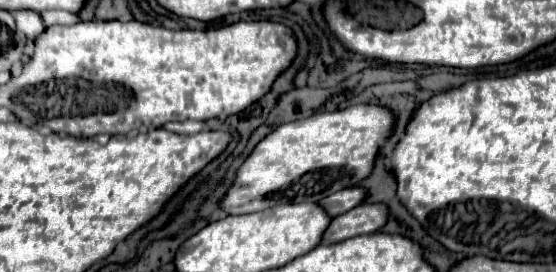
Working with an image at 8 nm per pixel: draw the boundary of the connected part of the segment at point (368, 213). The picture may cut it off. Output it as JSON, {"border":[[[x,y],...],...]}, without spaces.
{"border":[[[358,205],[338,217],[334,217],[328,229],[322,233],[322,243],[338,243],[356,235],[378,231],[388,217],[384,205]]]}

